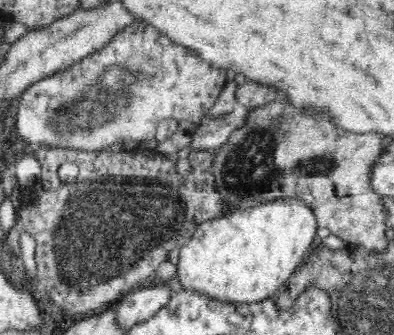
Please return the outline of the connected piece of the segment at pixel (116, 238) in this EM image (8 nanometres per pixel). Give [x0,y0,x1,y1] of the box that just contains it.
[20,148,223,317]

